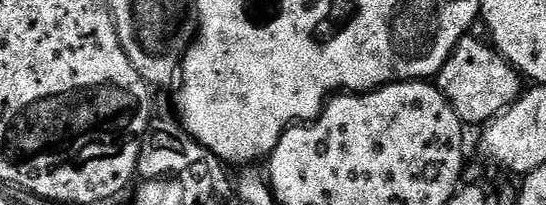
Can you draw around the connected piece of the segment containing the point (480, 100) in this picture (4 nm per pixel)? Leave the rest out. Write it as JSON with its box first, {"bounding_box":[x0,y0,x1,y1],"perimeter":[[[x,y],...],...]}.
{"bounding_box":[438,39,522,123],"perimeter":[[[465,39],[457,44],[455,53],[448,58],[448,62],[442,66],[438,74],[439,89],[455,106],[456,113],[465,123],[471,121],[488,123],[499,117],[522,96],[520,81],[522,82],[521,74],[499,49],[491,44],[483,45],[482,42],[471,39]]]}

